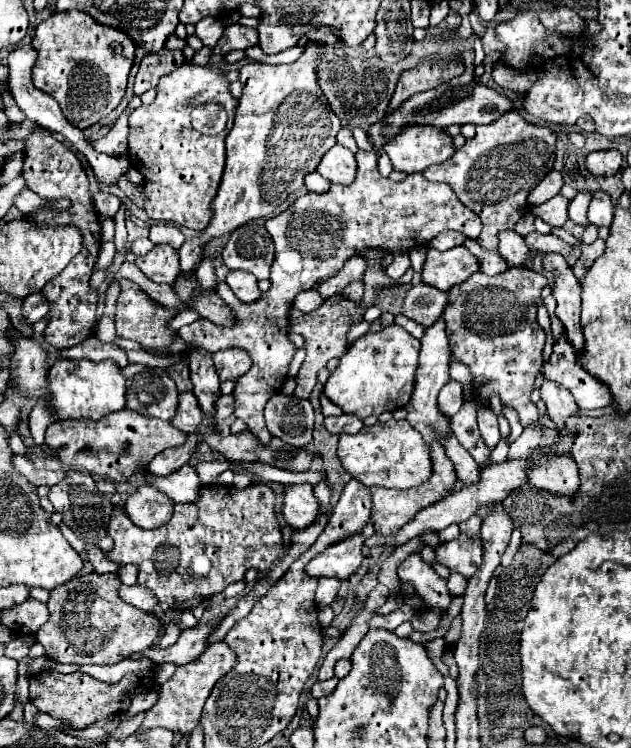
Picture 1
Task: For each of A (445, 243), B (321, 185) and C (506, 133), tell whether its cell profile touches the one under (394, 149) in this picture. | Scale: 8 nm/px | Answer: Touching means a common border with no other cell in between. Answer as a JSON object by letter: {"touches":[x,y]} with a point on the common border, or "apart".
{"A":"apart","B":"apart","C":{"touches":[438,163]}}

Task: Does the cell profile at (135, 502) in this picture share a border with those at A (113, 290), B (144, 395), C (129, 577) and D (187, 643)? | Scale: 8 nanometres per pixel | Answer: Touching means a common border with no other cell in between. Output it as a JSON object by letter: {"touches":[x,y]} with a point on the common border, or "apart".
{"A":"apart","B":"apart","C":"apart","D":"apart"}

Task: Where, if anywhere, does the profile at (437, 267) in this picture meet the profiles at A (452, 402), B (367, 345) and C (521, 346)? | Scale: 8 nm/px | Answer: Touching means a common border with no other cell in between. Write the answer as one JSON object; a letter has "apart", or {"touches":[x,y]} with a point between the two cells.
{"A":"apart","B":"apart","C":{"touches":[462,281]}}

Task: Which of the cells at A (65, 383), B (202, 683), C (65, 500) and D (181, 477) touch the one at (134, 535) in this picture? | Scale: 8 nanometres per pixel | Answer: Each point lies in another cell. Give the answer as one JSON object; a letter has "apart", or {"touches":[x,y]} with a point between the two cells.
{"A":"apart","B":"apart","C":{"touches":[109,520]},"D":{"touches":[194,501]}}

